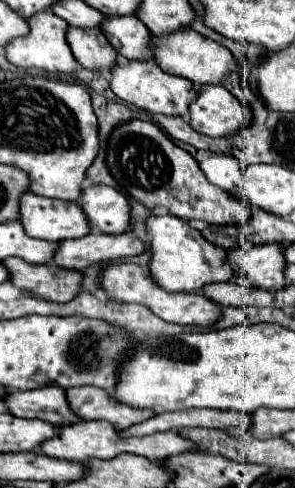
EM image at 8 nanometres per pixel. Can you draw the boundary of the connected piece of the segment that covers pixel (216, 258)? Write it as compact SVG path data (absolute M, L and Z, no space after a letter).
M154 216L146 218L146 232L150 238L150 262L148 274L152 280L168 292L198 292L210 282L228 282L234 278L234 270L226 264L226 250L208 244L198 230L190 228L186 220L176 216Z

